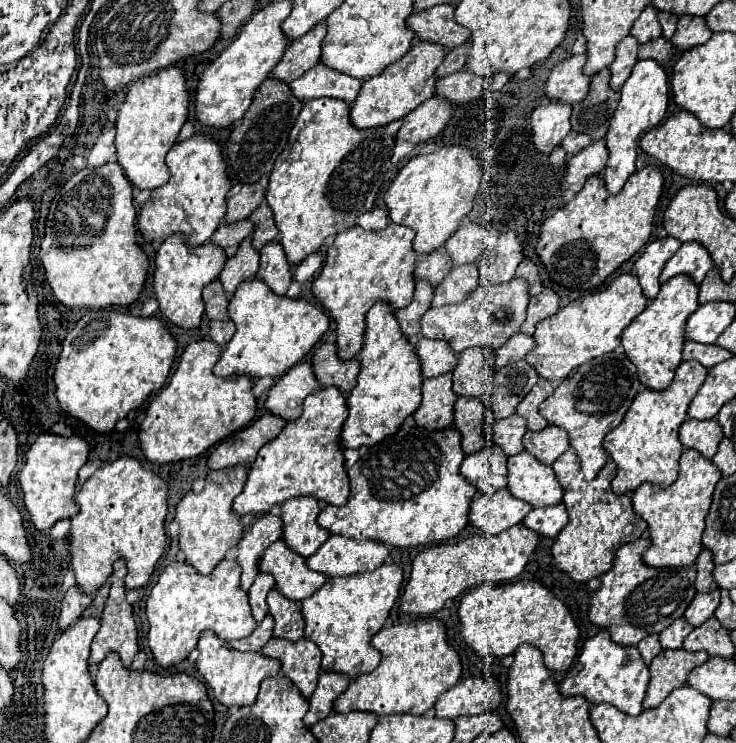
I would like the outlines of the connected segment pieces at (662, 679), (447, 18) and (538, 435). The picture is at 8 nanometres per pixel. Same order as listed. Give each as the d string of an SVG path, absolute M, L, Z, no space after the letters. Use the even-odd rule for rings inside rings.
M661 650L659 656L653 658L649 664L651 680L647 686L647 694L643 700L643 708L655 708L659 706L667 694L675 688L685 686L689 672L703 664L709 658L709 654L703 652L687 652L687 650Z
M449 4L433 6L423 12L413 12L405 24L415 32L419 40L433 42L443 46L445 50L451 50L465 44L469 38L469 30L453 20L453 10L455 8Z
M547 426L541 432L527 432L523 436L523 446L541 464L551 466L563 452L569 450L569 438L565 430L557 426Z

